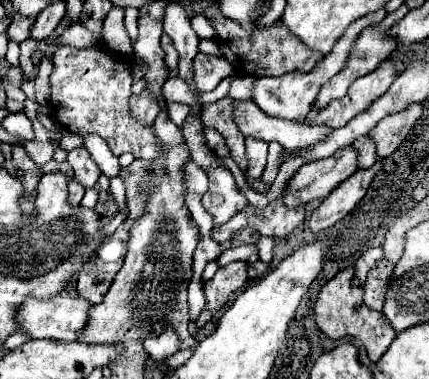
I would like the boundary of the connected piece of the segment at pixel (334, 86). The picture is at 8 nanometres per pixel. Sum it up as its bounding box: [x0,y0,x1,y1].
[313,26,395,110]

